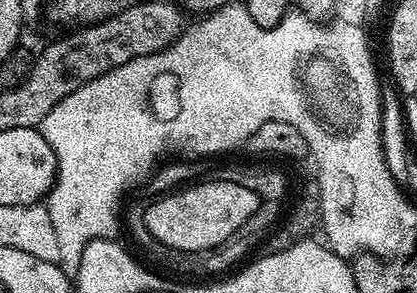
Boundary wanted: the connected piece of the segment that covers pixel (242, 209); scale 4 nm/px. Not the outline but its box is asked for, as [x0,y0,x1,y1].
[141,180,261,253]

